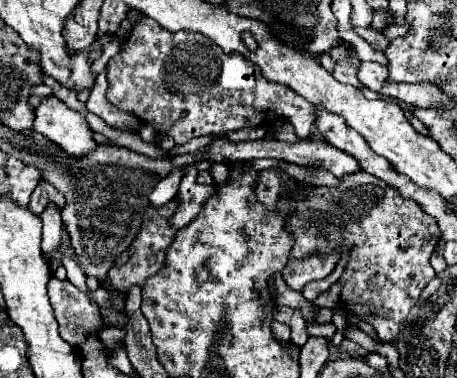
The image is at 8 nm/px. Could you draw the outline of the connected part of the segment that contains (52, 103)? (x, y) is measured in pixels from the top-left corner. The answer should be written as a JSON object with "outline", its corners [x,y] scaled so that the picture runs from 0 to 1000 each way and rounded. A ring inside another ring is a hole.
{"outline":[[[123,251],[96,257],[79,283],[74,347],[92,352],[162,415],[179,415],[210,389],[201,347],[179,304],[149,288],[149,278]]]}

